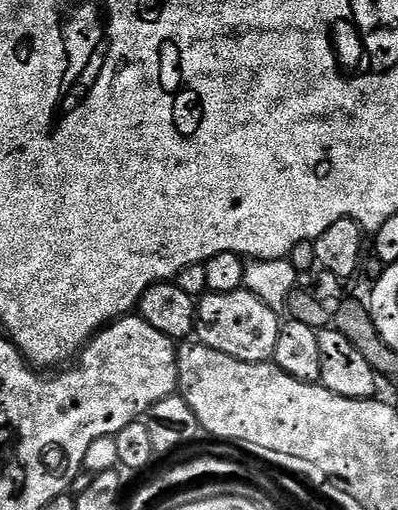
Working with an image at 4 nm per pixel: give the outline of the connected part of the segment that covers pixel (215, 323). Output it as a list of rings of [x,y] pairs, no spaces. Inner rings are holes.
[[[242,288],[225,293],[205,293],[196,306],[194,337],[206,347],[230,355],[239,361],[263,365],[271,362],[278,347],[281,314],[270,308],[250,290]]]

